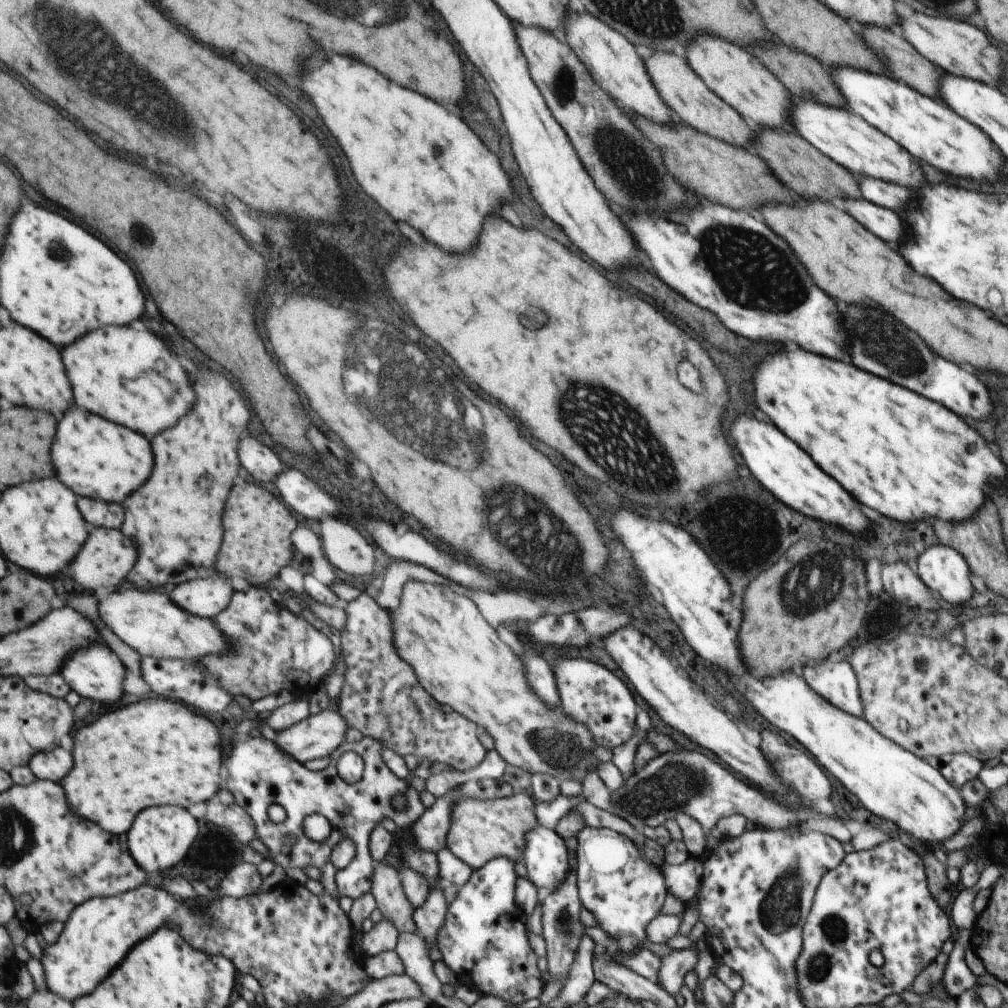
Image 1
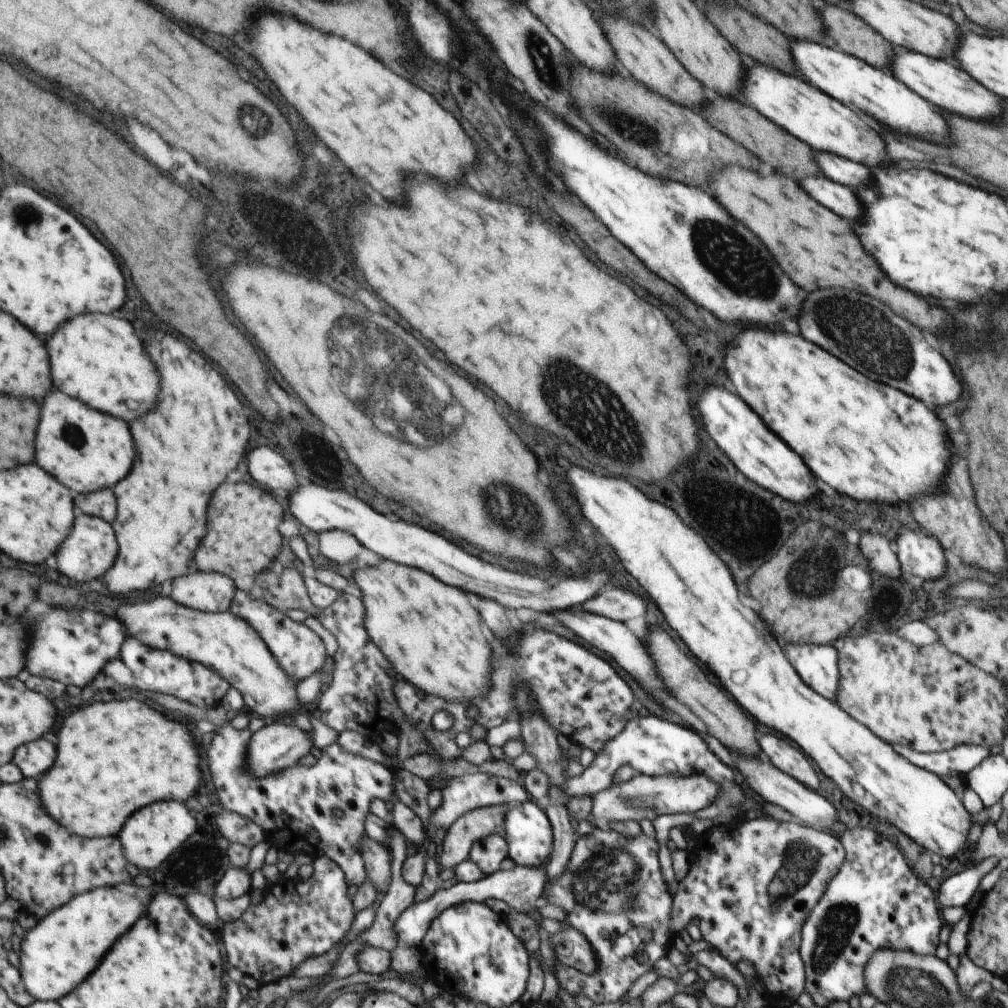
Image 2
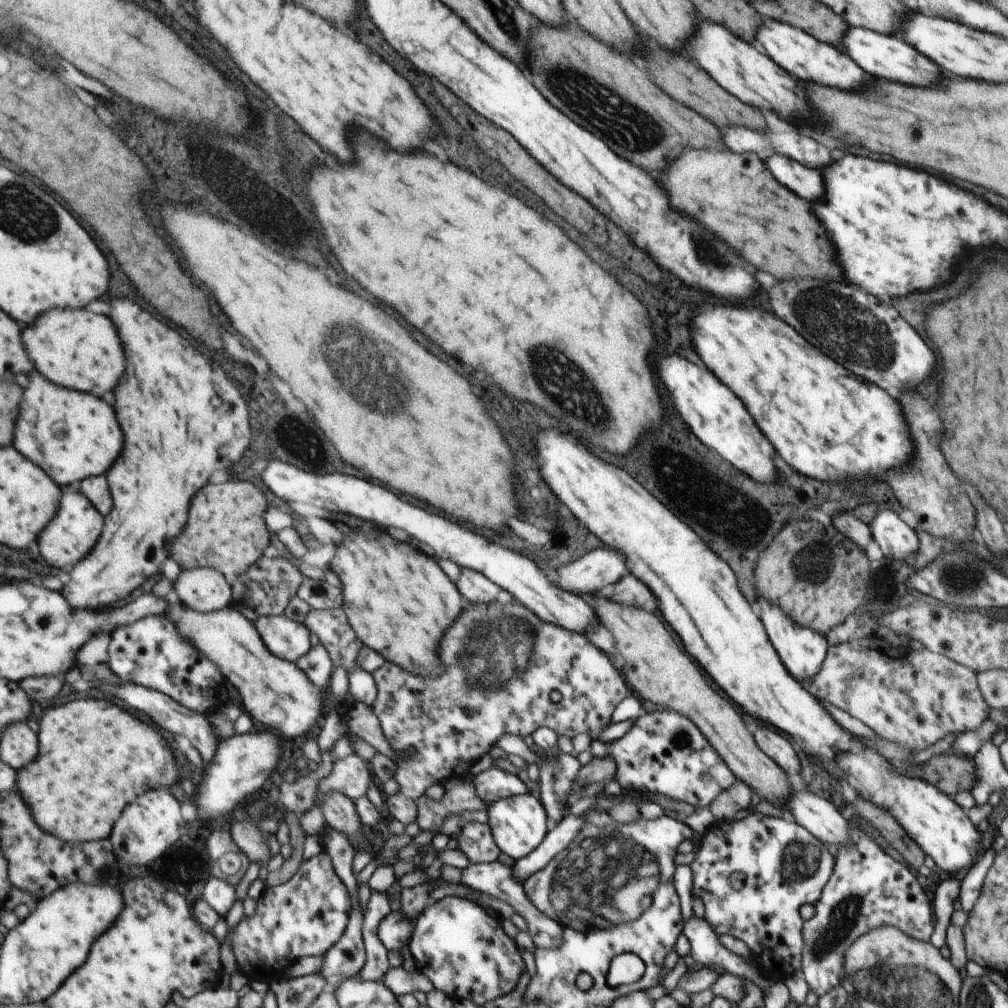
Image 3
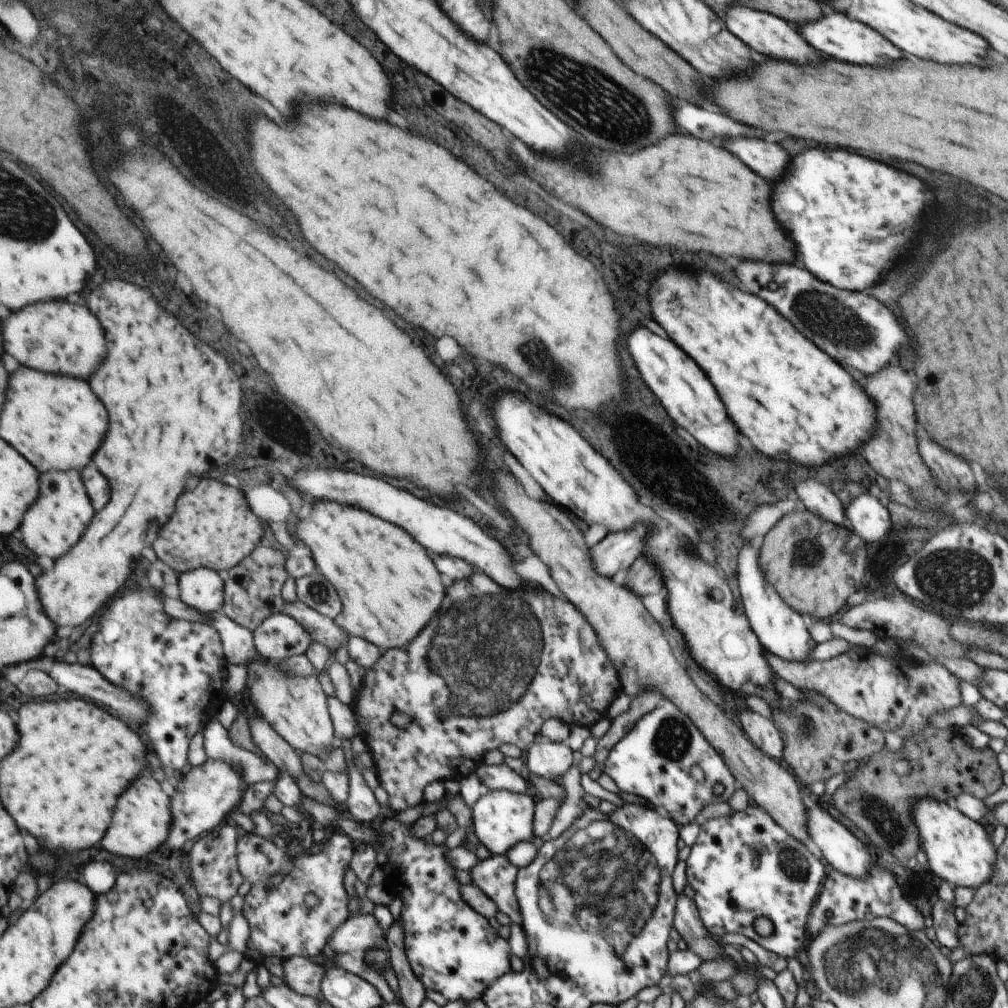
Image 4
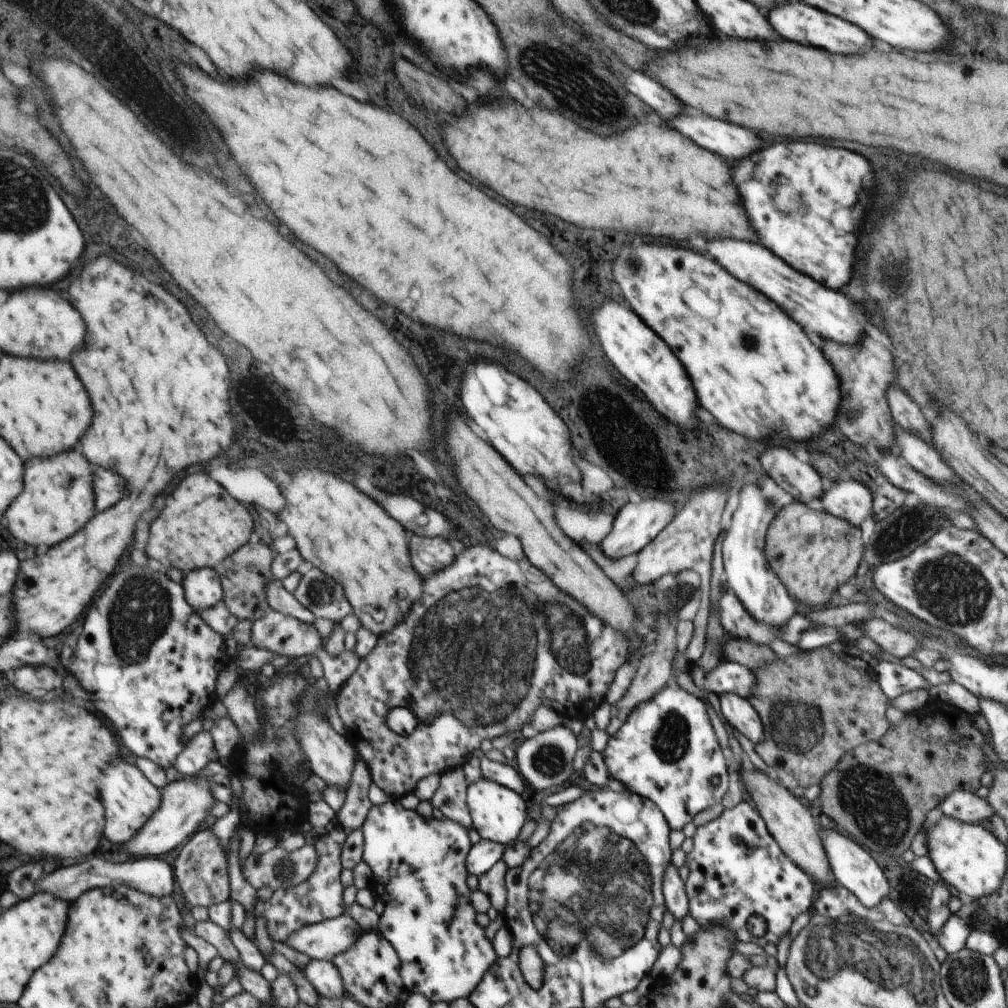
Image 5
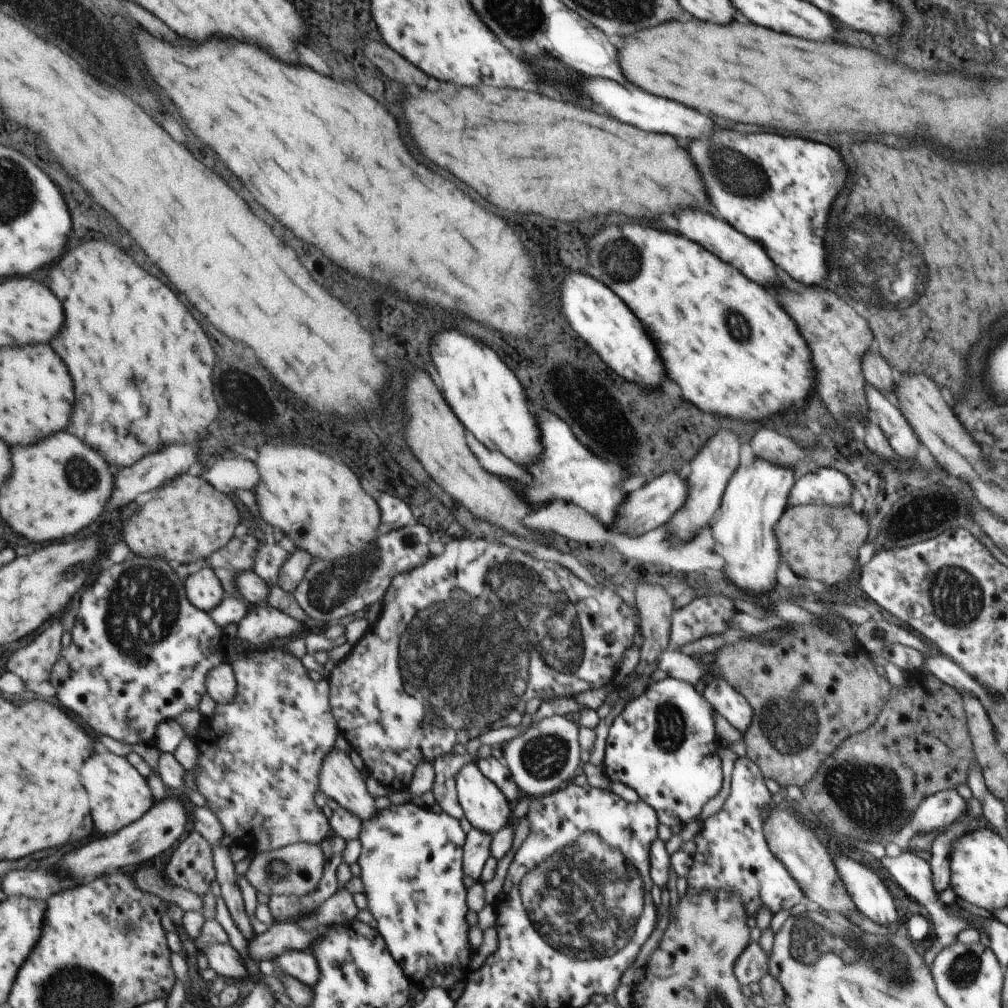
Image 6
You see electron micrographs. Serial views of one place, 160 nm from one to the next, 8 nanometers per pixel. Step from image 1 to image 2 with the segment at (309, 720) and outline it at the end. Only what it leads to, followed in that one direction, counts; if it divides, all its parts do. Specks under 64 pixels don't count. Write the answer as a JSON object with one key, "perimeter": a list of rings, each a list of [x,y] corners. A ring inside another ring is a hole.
{"perimeter":[[[274,722],[265,725],[263,730],[255,732],[252,736],[249,748],[248,759],[246,760],[246,769],[258,777],[264,777],[268,774],[279,773],[285,770],[292,770],[299,766],[301,758],[311,754],[315,746],[313,733],[303,730],[296,725],[285,725],[283,722]]]}

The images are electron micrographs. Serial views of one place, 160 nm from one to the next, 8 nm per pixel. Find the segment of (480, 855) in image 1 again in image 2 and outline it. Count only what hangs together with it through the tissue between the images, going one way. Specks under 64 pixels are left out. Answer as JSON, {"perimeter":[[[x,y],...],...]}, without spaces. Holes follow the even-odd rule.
{"perimeter":[[[491,805],[465,812],[454,820],[442,840],[440,856],[443,868],[454,868],[468,859],[475,841],[489,835],[504,836],[504,816],[510,805]]]}

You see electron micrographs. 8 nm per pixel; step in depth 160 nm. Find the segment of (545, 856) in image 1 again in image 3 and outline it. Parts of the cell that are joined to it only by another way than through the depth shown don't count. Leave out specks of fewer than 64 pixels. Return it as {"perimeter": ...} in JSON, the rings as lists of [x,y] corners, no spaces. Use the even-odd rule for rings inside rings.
{"perimeter":[[[530,793],[515,795],[498,799],[486,808],[490,832],[492,833],[493,842],[498,849],[514,861],[527,856],[535,848],[539,847],[542,840],[547,836],[547,832],[551,824],[541,804],[533,798]]]}

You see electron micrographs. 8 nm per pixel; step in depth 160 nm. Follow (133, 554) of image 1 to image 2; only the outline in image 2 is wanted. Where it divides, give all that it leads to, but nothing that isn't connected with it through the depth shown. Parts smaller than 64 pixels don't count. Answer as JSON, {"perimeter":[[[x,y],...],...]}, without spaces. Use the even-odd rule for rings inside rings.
{"perimeter":[[[78,512],[71,536],[65,539],[60,551],[55,555],[57,566],[63,574],[67,574],[73,580],[91,582],[109,572],[109,568],[113,568],[119,556],[119,546],[115,530],[109,522],[105,522],[101,517],[87,516],[83,512]]]}

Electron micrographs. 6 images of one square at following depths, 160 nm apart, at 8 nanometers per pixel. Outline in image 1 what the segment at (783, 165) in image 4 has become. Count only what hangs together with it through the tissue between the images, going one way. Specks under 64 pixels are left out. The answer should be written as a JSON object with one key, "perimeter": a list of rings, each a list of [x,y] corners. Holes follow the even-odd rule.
{"perimeter":[[[845,200],[843,204],[859,224],[865,224],[865,228],[869,228],[869,232],[873,232],[875,236],[881,236],[881,240],[903,244],[903,240],[907,238],[905,222],[895,212],[879,208],[865,200]]]}

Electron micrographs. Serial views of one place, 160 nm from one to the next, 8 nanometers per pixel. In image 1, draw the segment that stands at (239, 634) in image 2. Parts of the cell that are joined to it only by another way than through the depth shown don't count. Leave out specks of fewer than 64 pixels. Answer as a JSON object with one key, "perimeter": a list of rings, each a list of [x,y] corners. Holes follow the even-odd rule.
{"perimeter":[[[127,588],[109,594],[99,602],[99,606],[101,620],[143,657],[195,661],[207,654],[221,655],[229,650],[229,642],[217,628],[215,619],[195,616],[177,606],[177,603],[169,598],[169,594]]]}

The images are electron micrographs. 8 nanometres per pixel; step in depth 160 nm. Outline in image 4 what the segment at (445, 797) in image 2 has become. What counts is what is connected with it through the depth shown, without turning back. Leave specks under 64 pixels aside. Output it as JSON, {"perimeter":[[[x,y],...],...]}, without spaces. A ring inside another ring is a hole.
{"perimeter":[[[481,763],[476,768],[475,774],[489,791],[506,790],[523,793],[527,790],[524,774],[518,775],[504,763],[499,765]]]}

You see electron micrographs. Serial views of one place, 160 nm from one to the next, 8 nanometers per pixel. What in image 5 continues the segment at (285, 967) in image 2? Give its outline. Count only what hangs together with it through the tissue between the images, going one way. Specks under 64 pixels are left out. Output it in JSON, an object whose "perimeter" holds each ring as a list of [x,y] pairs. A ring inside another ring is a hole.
{"perimeter":[[[335,825],[328,833],[319,836],[315,843],[317,852],[320,854],[320,860],[319,866],[316,868],[316,871],[312,874],[311,878],[296,887],[274,891],[272,897],[268,901],[263,901],[257,898],[256,905],[252,910],[255,924],[257,919],[265,917],[267,919],[269,934],[272,936],[273,940],[285,944],[293,933],[296,933],[303,927],[314,925],[329,919],[336,919],[347,913],[346,902],[344,899],[344,890],[346,888],[341,884],[341,870],[344,868],[342,865],[342,852],[344,851],[344,844],[346,843],[347,837],[348,834],[345,832],[343,826]]]}

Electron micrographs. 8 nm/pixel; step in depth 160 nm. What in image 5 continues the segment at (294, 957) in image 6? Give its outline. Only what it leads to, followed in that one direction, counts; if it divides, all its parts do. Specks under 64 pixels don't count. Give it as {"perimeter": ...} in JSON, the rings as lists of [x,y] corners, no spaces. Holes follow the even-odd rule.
{"perimeter":[[[313,959],[303,969],[305,976],[313,983],[321,997],[339,999],[348,998],[343,975],[340,968],[333,961]]]}

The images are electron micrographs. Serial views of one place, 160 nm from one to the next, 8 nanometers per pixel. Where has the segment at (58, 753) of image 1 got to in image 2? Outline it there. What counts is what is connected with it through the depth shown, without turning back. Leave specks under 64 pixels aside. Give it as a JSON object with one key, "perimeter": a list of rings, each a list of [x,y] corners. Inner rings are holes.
{"perimeter":[[[39,739],[19,747],[12,762],[19,765],[26,778],[29,776],[39,778],[51,770],[55,758],[57,758],[57,746],[45,739]]]}

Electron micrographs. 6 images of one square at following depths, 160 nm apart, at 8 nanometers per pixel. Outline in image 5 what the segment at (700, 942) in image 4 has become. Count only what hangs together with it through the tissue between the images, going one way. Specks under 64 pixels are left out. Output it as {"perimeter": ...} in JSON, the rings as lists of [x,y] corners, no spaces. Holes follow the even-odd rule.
{"perimeter":[[[669,865],[664,872],[661,890],[667,912],[674,920],[681,921],[681,918],[688,914],[688,898],[684,891],[684,882],[679,879],[677,869],[673,865]]]}

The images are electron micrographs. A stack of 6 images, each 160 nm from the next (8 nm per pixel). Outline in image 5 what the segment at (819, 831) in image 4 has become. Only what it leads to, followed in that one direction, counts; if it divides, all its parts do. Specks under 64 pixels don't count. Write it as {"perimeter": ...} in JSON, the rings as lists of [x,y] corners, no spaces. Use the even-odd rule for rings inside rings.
{"perimeter":[[[825,829],[822,835],[824,849],[831,866],[831,876],[835,878],[835,882],[849,889],[868,909],[874,907],[882,898],[887,897],[889,892],[887,880],[867,850],[835,829]]]}

